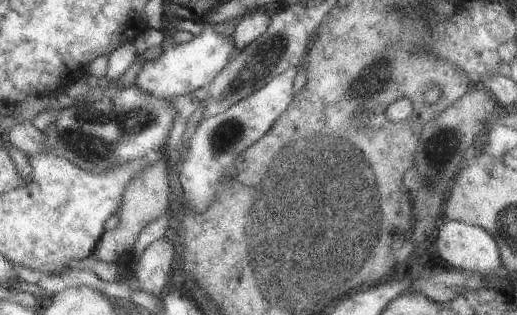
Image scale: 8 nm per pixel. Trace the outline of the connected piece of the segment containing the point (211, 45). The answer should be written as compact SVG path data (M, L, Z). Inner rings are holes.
M163 16L161 27L158 29L164 35L162 55L152 61L146 61L139 74L134 78L134 87L140 88L144 93L150 94L158 99L165 99L167 96L184 95L206 86L221 69L229 62L231 55L236 54L234 42L230 37L215 32L211 23L203 23L203 30L194 36L190 42L175 44L171 40L173 31L167 28L170 19Z

